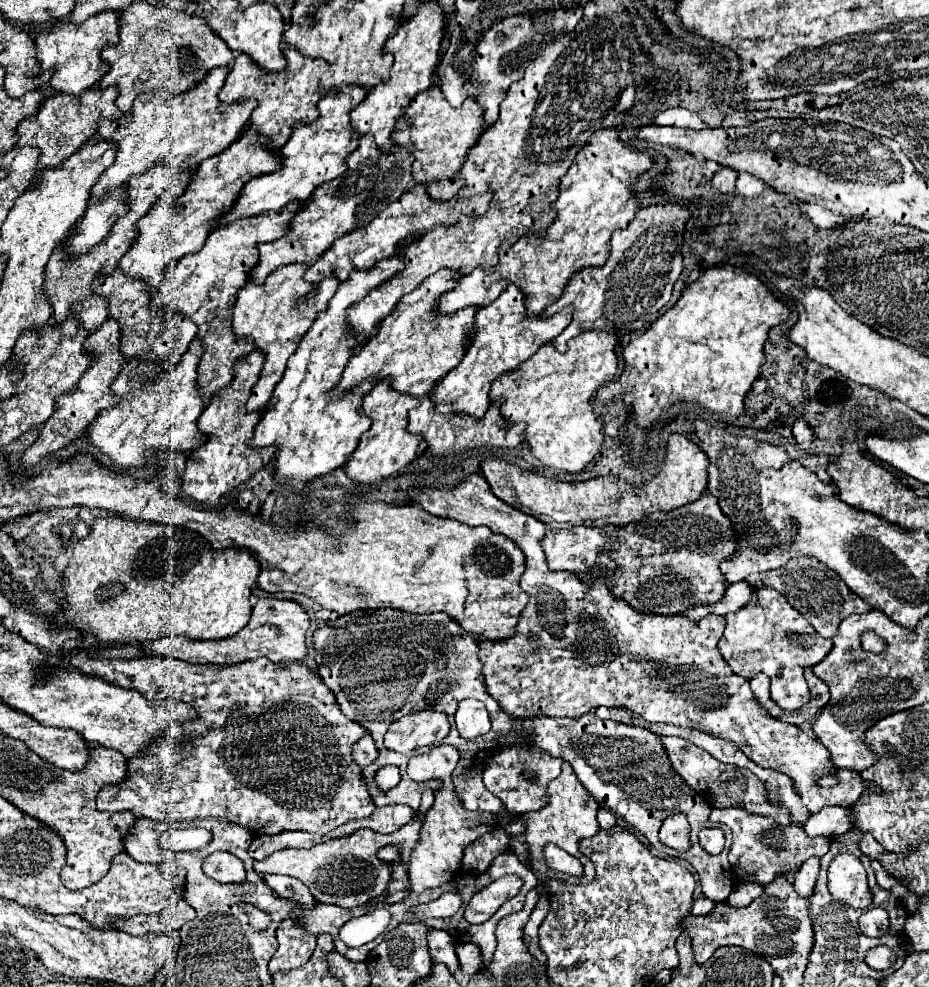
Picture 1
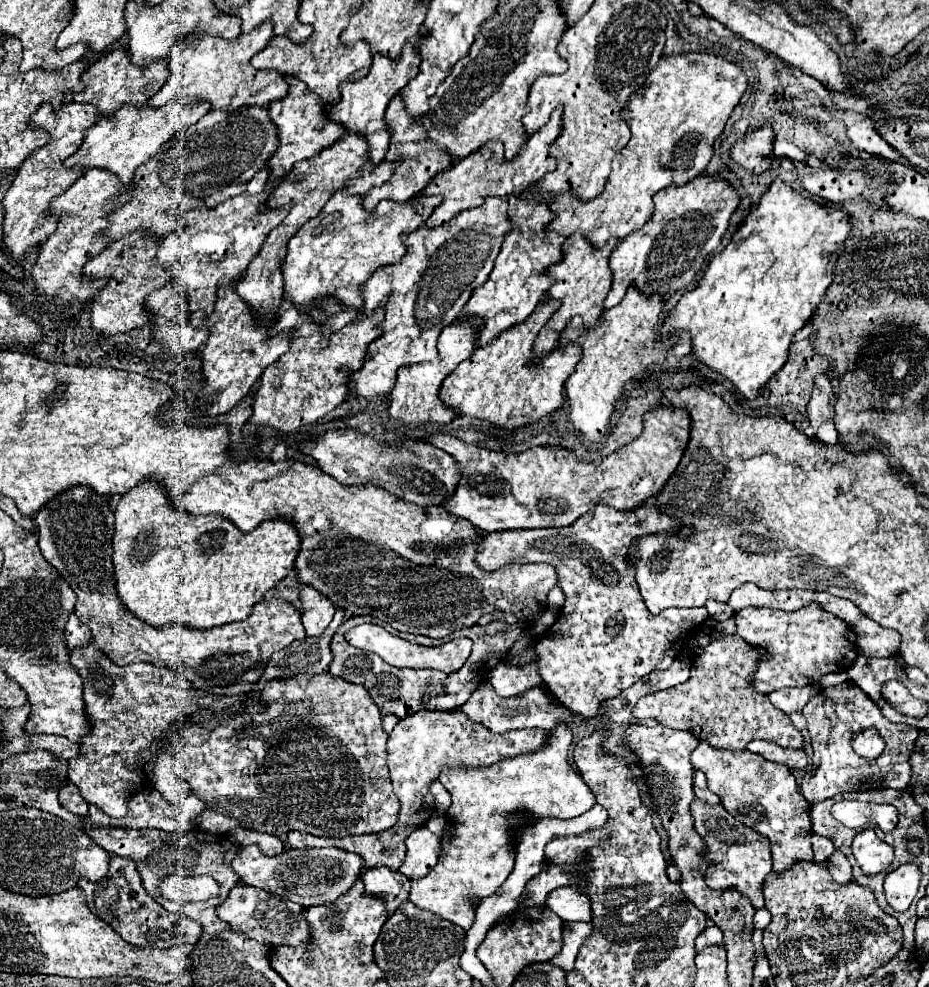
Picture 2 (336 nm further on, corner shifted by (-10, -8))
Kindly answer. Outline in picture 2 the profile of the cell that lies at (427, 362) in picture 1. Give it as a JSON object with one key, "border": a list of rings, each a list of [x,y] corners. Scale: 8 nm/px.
{"border":[[[512,193],[508,195],[508,213],[512,219],[512,231],[502,243],[502,251],[496,257],[494,271],[482,287],[474,289],[470,301],[462,311],[466,315],[482,315],[486,321],[478,333],[478,347],[490,343],[508,327],[522,323],[536,309],[542,295],[546,293],[546,287],[550,287],[550,279],[546,279],[542,271],[562,259],[560,247],[566,237],[558,235],[556,231],[546,231],[546,227],[554,219],[548,203],[526,203],[526,199],[518,199],[518,195]]]}

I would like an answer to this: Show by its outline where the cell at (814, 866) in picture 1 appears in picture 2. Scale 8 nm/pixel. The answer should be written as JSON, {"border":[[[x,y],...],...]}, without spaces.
{"border":[[[834,851],[832,857],[828,859],[828,869],[830,869],[830,875],[838,881],[838,883],[848,883],[852,881],[852,867],[846,859],[844,853],[840,851]]]}

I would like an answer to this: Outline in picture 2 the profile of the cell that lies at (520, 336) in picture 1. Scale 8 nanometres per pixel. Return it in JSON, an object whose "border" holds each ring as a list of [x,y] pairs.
{"border":[[[574,233],[564,241],[564,261],[558,265],[552,265],[546,273],[552,275],[556,279],[556,283],[548,289],[548,295],[556,301],[560,301],[560,309],[550,317],[550,321],[546,323],[546,327],[540,331],[536,343],[534,343],[534,359],[550,353],[556,343],[558,337],[562,333],[562,329],[566,327],[566,323],[574,317],[574,315],[582,315],[586,327],[594,327],[594,323],[598,323],[598,319],[602,319],[604,307],[602,303],[606,301],[606,295],[610,293],[610,283],[612,283],[612,275],[610,275],[610,253],[616,247],[618,239],[610,239],[610,243],[606,243],[606,247],[594,247],[590,245],[582,233]]]}

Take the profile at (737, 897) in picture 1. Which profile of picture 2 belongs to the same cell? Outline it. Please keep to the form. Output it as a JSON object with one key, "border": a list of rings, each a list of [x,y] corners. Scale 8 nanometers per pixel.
{"border":[[[758,909],[754,913],[754,929],[762,931],[762,929],[766,929],[770,925],[770,921],[772,921],[772,915],[766,909]]]}

